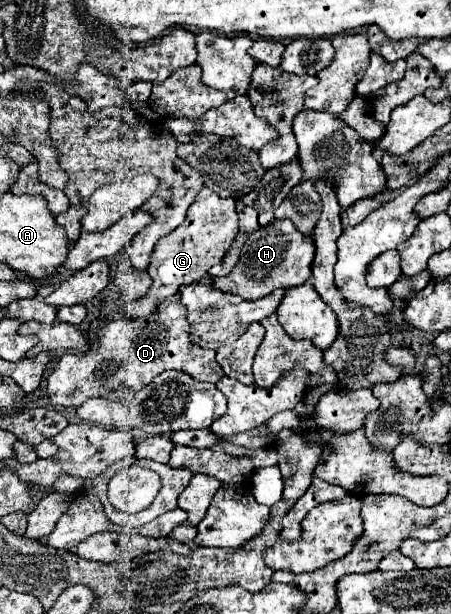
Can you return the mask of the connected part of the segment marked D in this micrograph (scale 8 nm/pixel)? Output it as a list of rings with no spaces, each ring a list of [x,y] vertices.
[[[177,298],[165,300],[149,318],[117,318],[107,322],[99,332],[97,350],[85,354],[65,354],[55,364],[55,370],[47,378],[47,394],[51,402],[59,406],[77,408],[95,396],[109,394],[121,398],[127,392],[137,392],[165,370],[181,370],[191,378],[213,384],[223,378],[223,370],[215,360],[215,350],[205,350],[191,340],[185,308]]]

